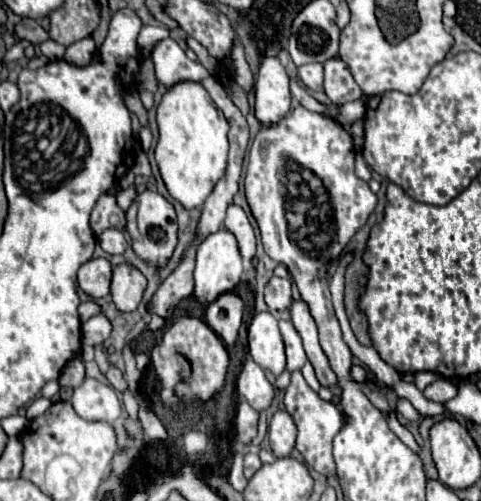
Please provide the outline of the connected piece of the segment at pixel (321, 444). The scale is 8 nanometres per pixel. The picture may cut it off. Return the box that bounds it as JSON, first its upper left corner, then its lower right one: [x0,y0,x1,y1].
[284,371,348,479]

